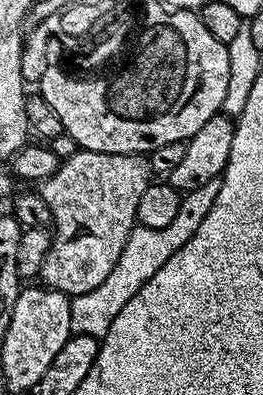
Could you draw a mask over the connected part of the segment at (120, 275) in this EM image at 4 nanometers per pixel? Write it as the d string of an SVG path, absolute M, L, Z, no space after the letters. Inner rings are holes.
M217 178L208 181L208 185L200 185L200 189L185 192L180 213L176 213L176 218L166 228L148 229L136 225L130 230L124 253L120 253L120 261L116 261L112 273L108 273L108 277L104 277L104 281L100 281L96 289L71 298L73 334L91 335L92 338L101 340L102 336L108 333L108 329L112 329L116 313L120 313L120 309L124 309L124 305L128 305L128 301L132 301L136 293L140 293L140 289L149 279L160 273L164 261L168 261L168 257L172 257L176 249L184 249L184 245L188 245L192 233L196 233L196 229L200 229L200 224L204 222L204 217L208 217L208 209L212 209L216 193L220 193L221 184L221 178Z

